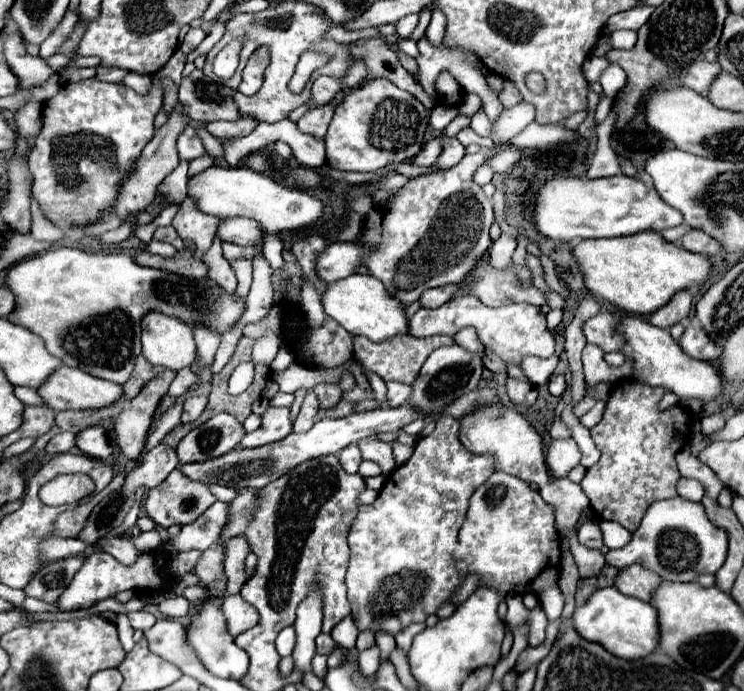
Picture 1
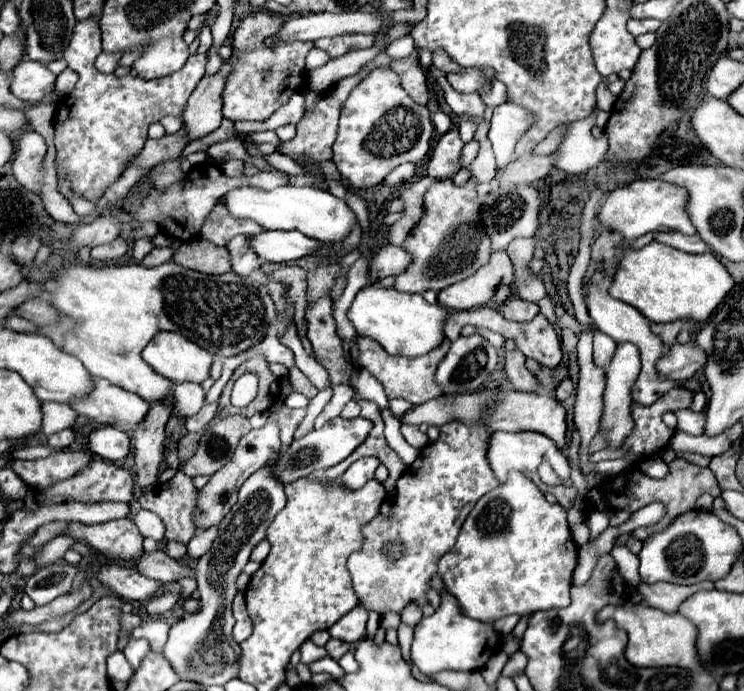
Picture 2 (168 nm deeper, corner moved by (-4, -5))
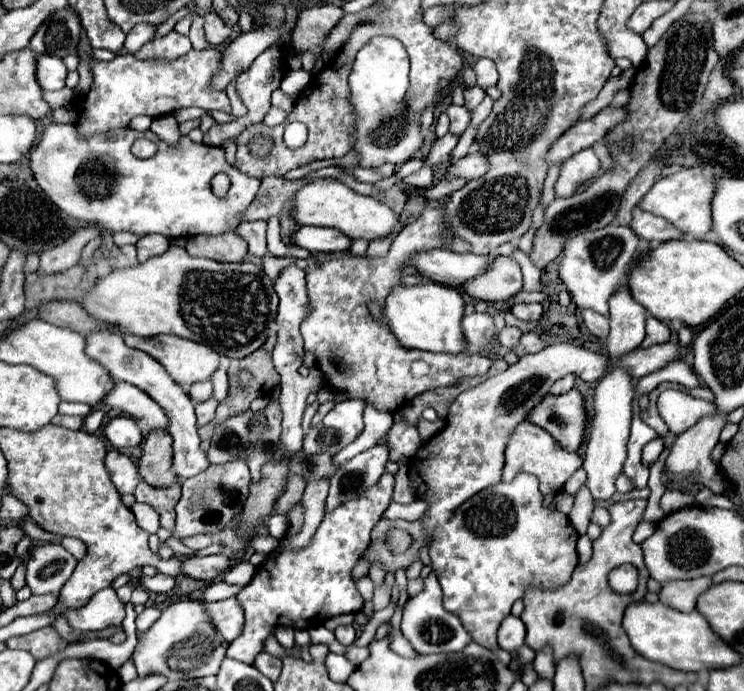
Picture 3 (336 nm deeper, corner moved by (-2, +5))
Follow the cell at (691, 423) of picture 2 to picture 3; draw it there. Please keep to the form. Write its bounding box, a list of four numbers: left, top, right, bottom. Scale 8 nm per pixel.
[658,390,716,434]

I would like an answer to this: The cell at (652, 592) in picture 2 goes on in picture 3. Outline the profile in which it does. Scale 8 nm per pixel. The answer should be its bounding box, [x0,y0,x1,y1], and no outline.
[658,576,712,612]

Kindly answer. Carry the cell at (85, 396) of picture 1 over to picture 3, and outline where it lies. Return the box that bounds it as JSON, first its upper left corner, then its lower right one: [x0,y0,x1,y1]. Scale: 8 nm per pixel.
[102,382,168,430]

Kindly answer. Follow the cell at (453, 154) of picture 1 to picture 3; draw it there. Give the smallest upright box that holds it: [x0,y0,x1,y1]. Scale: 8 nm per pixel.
[446,104,470,136]

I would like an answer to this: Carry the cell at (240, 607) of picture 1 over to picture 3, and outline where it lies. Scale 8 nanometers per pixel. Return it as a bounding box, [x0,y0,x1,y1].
[204,596,244,642]

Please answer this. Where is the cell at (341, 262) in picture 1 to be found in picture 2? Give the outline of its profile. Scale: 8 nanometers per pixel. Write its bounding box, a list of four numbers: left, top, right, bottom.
[370,244,412,284]

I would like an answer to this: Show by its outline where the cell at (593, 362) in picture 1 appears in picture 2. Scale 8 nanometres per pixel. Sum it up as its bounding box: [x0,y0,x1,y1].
[594,330,616,368]

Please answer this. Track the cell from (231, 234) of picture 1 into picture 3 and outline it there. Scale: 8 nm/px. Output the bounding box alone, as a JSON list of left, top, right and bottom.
[290,226,350,252]

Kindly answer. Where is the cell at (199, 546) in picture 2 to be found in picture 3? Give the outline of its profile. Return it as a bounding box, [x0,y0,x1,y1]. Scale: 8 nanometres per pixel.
[182,534,212,550]

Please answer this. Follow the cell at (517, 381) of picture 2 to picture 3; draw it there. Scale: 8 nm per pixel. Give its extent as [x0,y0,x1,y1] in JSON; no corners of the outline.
[498,326,522,350]

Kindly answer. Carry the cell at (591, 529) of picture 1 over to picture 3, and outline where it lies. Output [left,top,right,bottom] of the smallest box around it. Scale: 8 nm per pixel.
[660,490,694,514]

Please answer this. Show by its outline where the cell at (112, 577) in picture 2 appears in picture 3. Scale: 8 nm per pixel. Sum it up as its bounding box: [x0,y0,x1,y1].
[140,574,174,594]

